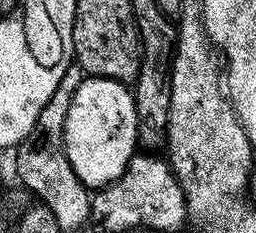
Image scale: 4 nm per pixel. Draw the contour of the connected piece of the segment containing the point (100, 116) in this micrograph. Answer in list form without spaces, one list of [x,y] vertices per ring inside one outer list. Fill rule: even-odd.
[[[84,76],[81,87],[77,87],[77,95],[73,95],[73,103],[69,103],[69,115],[65,119],[65,151],[73,171],[77,171],[77,179],[91,191],[115,181],[126,171],[129,159],[135,156],[137,139],[137,111],[132,90],[122,81]]]

